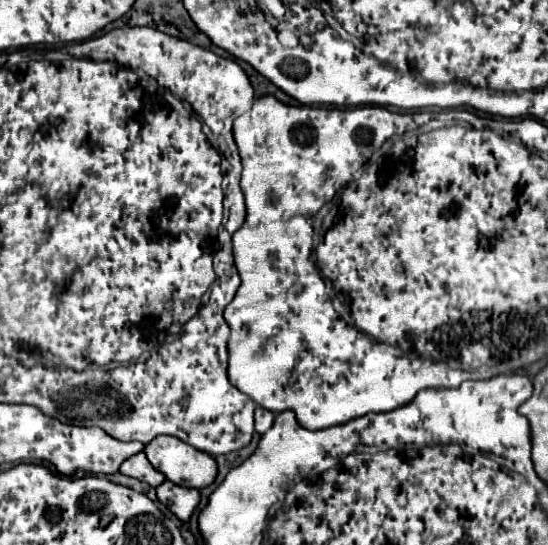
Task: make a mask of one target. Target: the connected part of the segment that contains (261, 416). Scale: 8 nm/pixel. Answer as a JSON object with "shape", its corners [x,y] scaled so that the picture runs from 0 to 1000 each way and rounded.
{"shape":[[[478,747],[467,750],[467,791],[478,798],[485,794],[493,783],[496,783],[496,772],[500,772],[500,758],[496,754],[485,754]]]}

